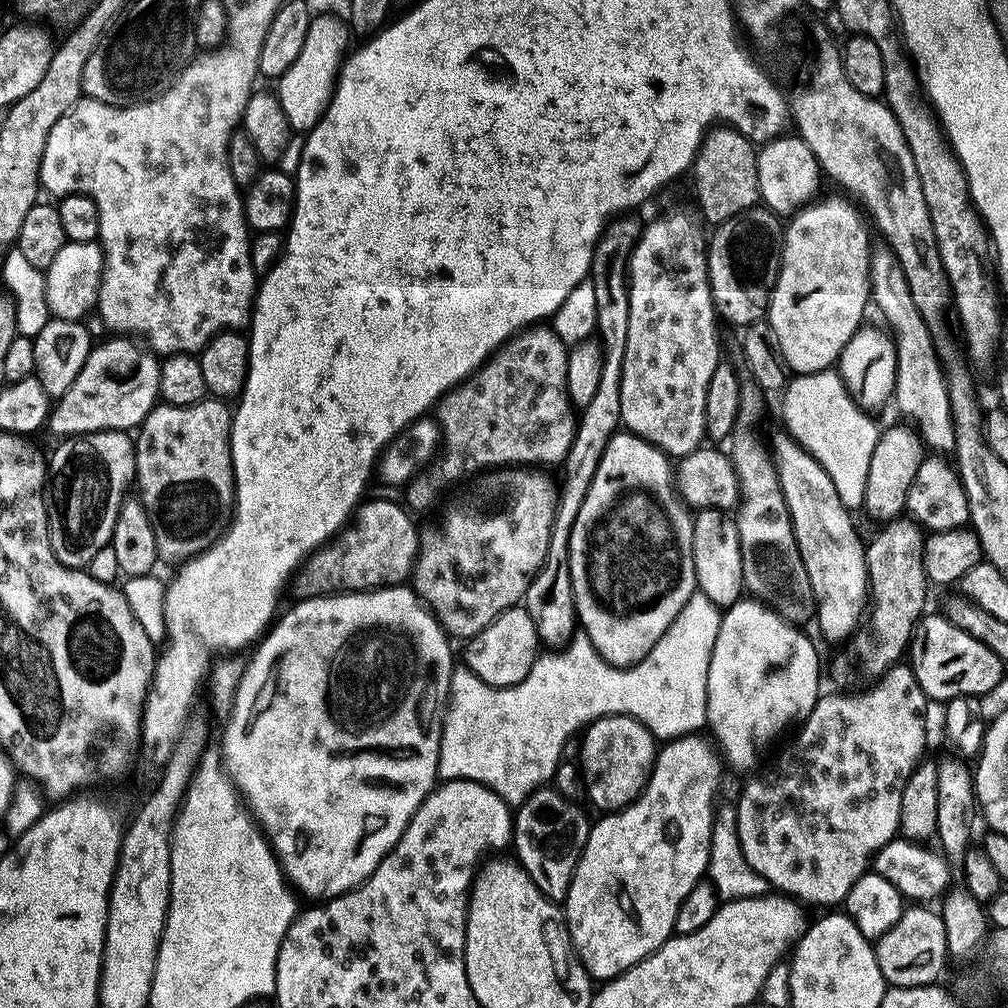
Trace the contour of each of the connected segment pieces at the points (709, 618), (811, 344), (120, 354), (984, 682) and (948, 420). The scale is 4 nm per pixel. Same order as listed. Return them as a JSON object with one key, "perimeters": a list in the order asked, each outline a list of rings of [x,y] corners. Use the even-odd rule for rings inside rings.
{"perimeters":[[[[696,590],[693,593],[692,597],[689,595],[685,599],[682,610],[676,613],[666,634],[658,638],[654,650],[650,650],[646,658],[630,668],[616,668],[613,664],[606,663],[596,653],[596,647],[582,630],[577,631],[567,641],[568,649],[561,654],[560,660],[541,655],[533,662],[525,680],[512,687],[492,687],[467,666],[462,666],[456,672],[447,731],[438,734],[439,775],[444,780],[473,780],[484,784],[503,798],[505,804],[519,806],[527,800],[531,792],[547,785],[551,781],[548,779],[557,775],[562,763],[560,755],[564,752],[568,735],[576,731],[579,733],[602,716],[631,716],[633,720],[643,724],[653,737],[664,742],[699,733],[699,728],[703,729],[708,719],[708,671],[722,612],[714,602],[710,602],[710,598],[706,598],[704,592]]],[[[844,200],[816,203],[809,203],[789,219],[793,220],[784,232],[784,253],[778,256],[778,271],[766,313],[767,323],[772,323],[774,343],[785,365],[796,374],[822,372],[830,364],[835,365],[846,342],[850,342],[865,319],[864,307],[870,304],[868,232],[859,214]]],[[[112,338],[105,344],[97,343],[86,358],[82,370],[78,370],[78,378],[66,390],[64,396],[55,401],[50,412],[50,424],[60,436],[71,437],[73,434],[87,434],[105,430],[132,430],[143,424],[144,419],[152,411],[160,394],[160,360],[151,351],[131,344],[128,338]]],[[[925,615],[919,621],[919,635],[924,635],[920,657],[914,663],[916,680],[922,686],[929,701],[947,702],[956,697],[974,698],[992,692],[1000,684],[1006,665],[978,638],[971,636],[951,619]]],[[[918,319],[912,324],[896,324],[896,328],[899,329],[900,333],[900,376],[896,379],[894,404],[897,404],[897,406],[913,420],[911,423],[918,429],[920,436],[929,449],[955,449],[956,439],[954,438],[954,426],[952,425],[952,407],[948,401],[948,382],[946,373],[942,367],[941,357],[938,355],[937,345],[934,343],[931,334],[928,333],[926,322],[922,319]]]]}

